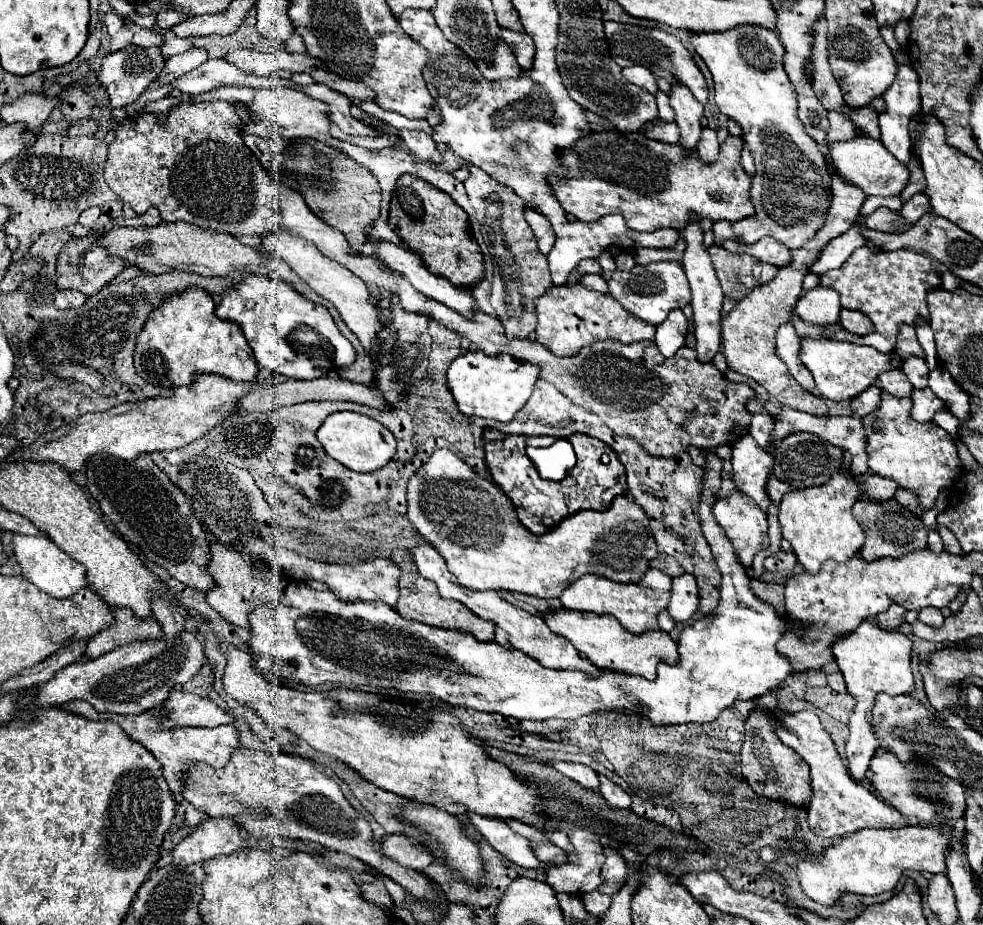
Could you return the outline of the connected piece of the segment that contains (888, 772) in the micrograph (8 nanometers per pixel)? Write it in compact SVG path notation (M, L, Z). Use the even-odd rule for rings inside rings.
M878 750L870 760L870 770L874 772L870 782L878 796L892 808L896 808L902 816L916 818L920 824L958 820L966 812L962 784L948 778L946 774L940 774L940 770L928 766L928 762L910 762L904 766L898 762L896 754L888 750Z

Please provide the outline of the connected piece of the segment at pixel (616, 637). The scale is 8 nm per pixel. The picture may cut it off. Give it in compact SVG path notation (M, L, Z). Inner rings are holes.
M566 608L544 612L542 618L554 634L570 640L578 652L582 652L594 666L602 670L616 670L642 678L656 678L656 666L660 660L676 662L678 658L676 642L662 630L634 636L626 632L614 616L598 616L592 612L576 612Z

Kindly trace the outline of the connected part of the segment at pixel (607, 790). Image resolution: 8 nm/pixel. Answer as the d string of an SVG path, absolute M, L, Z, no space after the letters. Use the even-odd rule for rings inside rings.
M600 776L600 794L614 808L630 808L630 804L632 804L632 798L606 776Z

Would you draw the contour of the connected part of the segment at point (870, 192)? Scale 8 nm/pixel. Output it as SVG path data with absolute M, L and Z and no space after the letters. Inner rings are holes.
M858 134L846 142L832 142L826 148L826 164L828 168L838 174L844 182L858 186L866 196L896 196L908 184L910 172L908 168L898 162L880 140L874 140L866 134Z

